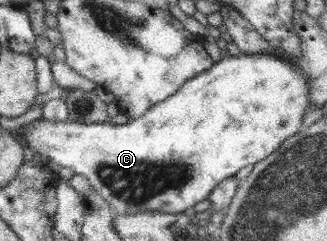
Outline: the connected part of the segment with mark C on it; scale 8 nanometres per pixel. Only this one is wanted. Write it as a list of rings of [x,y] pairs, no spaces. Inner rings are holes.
[[[241,54],[237,57],[224,57],[219,62],[215,62],[209,70],[204,70],[203,73],[199,73],[195,78],[186,80],[175,94],[154,104],[143,116],[130,119],[126,124],[116,125],[110,122],[81,124],[71,120],[53,122],[37,119],[25,126],[20,126],[16,132],[22,134],[28,147],[32,151],[38,152],[46,161],[52,160],[53,162],[57,162],[59,166],[67,166],[67,168],[74,170],[75,173],[87,178],[95,192],[109,203],[116,210],[117,214],[130,215],[145,211],[159,211],[177,215],[185,212],[187,208],[191,208],[191,206],[195,206],[195,204],[208,199],[209,194],[220,182],[234,176],[241,168],[251,166],[251,164],[255,165],[260,160],[267,158],[281,146],[281,143],[285,139],[299,132],[303,116],[310,108],[309,89],[306,83],[308,82],[308,78],[305,76],[305,73],[302,73],[301,69],[293,66],[293,64],[289,64],[289,62],[291,62],[291,59],[287,59],[286,57],[269,56],[267,54]]]

